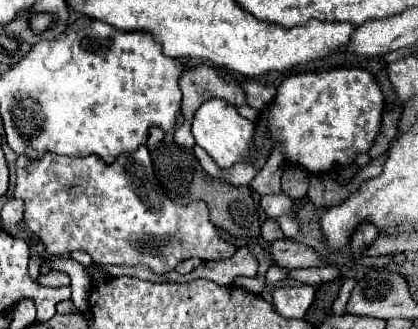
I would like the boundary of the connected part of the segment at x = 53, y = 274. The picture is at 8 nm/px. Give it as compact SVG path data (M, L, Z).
M49 271L47 275L39 275L39 283L47 287L63 287L69 285L69 275L61 271Z

